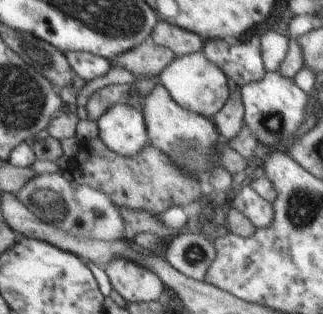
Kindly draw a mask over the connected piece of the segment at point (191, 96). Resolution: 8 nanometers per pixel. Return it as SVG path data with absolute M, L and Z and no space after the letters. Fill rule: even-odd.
M197 51L191 54L178 56L161 71L161 85L167 92L181 105L199 116L211 118L217 114L225 102L229 100L230 88L227 76L222 70L219 70L211 60L205 56L204 52Z

